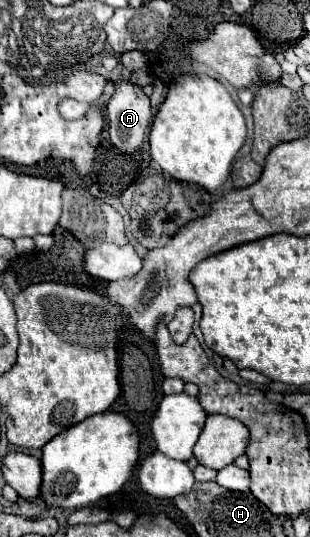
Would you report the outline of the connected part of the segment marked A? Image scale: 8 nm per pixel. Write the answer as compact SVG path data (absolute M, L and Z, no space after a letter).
M114 79L114 93L106 115L110 141L122 153L140 149L150 131L154 117L150 105L146 103L150 103L150 99L144 95L142 87L126 79Z

